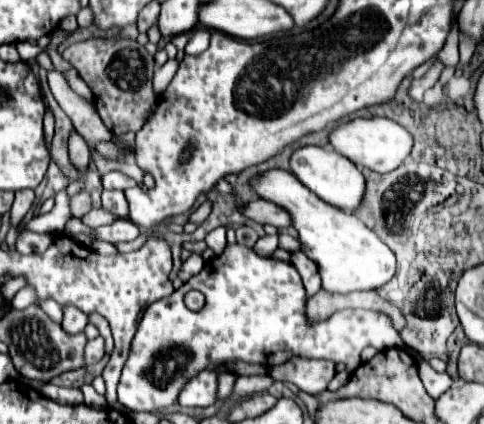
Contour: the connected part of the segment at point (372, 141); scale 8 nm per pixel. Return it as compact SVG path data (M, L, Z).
M352 118L346 122L340 122L330 134L328 144L342 156L346 156L350 162L354 162L358 168L368 168L374 172L392 172L402 164L402 160L412 150L412 136L408 130L404 130L400 124L388 118Z

